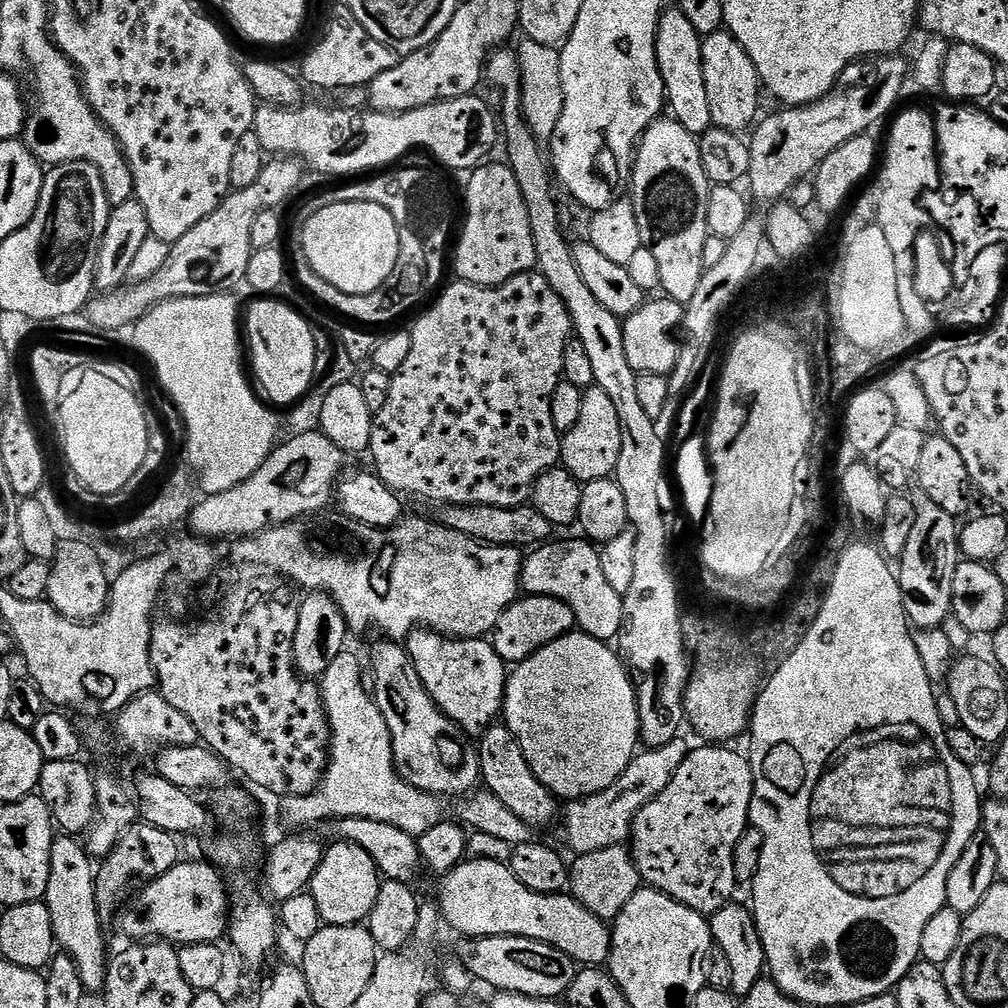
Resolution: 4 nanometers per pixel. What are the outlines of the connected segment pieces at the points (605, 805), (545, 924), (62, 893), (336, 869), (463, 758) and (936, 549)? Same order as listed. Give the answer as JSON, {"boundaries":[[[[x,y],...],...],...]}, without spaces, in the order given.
{"boundaries":[[[[679,735],[674,738],[674,742],[666,742],[666,746],[637,751],[630,766],[626,766],[614,786],[598,794],[583,796],[580,800],[567,801],[565,808],[568,809],[562,812],[564,840],[573,848],[573,853],[581,856],[594,854],[594,850],[606,850],[610,846],[624,844],[629,839],[630,814],[646,806],[646,802],[658,798],[658,794],[670,786],[670,778],[674,778],[678,766],[682,766],[688,757],[690,744],[684,739],[683,735]]],[[[471,860],[451,868],[439,877],[440,915],[464,938],[478,936],[517,936],[546,942],[580,966],[607,965],[612,949],[612,929],[598,914],[586,910],[571,894],[542,894],[522,886],[511,867],[500,860]]],[[[60,834],[52,841],[50,850],[50,882],[46,882],[43,904],[50,910],[57,945],[78,966],[85,993],[103,993],[104,979],[108,973],[110,951],[104,945],[104,932],[100,929],[102,909],[96,898],[96,874],[93,857],[80,844],[75,835]]],[[[332,842],[325,847],[322,862],[316,867],[310,891],[314,902],[318,902],[320,919],[324,924],[363,925],[374,910],[374,902],[378,902],[381,883],[380,869],[376,867],[374,858],[362,850],[362,846]]],[[[380,638],[372,648],[370,670],[376,687],[374,699],[390,730],[396,773],[410,786],[431,792],[433,796],[463,797],[471,793],[482,780],[477,745],[436,705],[434,698],[430,698],[426,686],[422,686],[422,678],[418,678],[418,670],[414,670],[407,647]]],[[[917,491],[915,495],[911,497],[915,513],[914,530],[898,559],[898,579],[909,621],[917,629],[939,628],[945,623],[944,619],[952,616],[954,570],[962,559],[961,525],[957,517],[942,510],[942,506],[932,502],[925,492]]]]}

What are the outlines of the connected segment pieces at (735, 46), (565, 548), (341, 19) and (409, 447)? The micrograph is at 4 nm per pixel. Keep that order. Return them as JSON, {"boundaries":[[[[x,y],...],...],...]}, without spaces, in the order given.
{"boundaries":[[[[721,30],[703,37],[703,41],[702,74],[706,78],[706,99],[710,102],[710,118],[713,125],[732,133],[743,133],[743,128],[751,129],[761,115],[762,85],[758,70],[754,70],[750,54],[742,50],[742,46],[731,32]]],[[[553,539],[533,547],[524,557],[521,589],[529,596],[553,596],[566,602],[574,614],[579,631],[596,640],[615,641],[624,631],[624,597],[610,587],[610,581],[602,571],[597,545],[587,539],[579,539]]],[[[340,2],[328,16],[324,37],[305,54],[299,75],[305,85],[313,84],[316,88],[363,89],[371,84],[374,78],[378,78],[378,74],[386,74],[386,70],[393,68],[397,59],[398,53],[371,36],[366,26],[362,26],[358,18],[354,18],[347,3]]],[[[539,270],[531,272],[523,272],[514,278],[510,278],[506,282],[502,282],[497,288],[487,288],[481,284],[474,282],[466,282],[457,279],[456,284],[452,284],[436,301],[432,304],[429,312],[424,312],[416,320],[416,325],[410,328],[412,337],[410,338],[410,354],[406,357],[406,362],[401,368],[391,373],[392,381],[390,382],[390,394],[386,394],[386,403],[382,406],[382,410],[378,410],[372,417],[372,429],[370,430],[370,457],[372,456],[371,467],[374,469],[375,475],[380,477],[382,482],[386,482],[386,486],[390,486],[393,492],[408,496],[421,496],[424,500],[433,500],[436,506],[445,504],[481,504],[482,506],[498,506],[499,508],[519,508],[527,505],[532,498],[532,487],[536,485],[536,480],[543,472],[549,472],[551,468],[560,464],[560,441],[561,433],[556,431],[554,426],[554,417],[550,415],[550,398],[554,398],[554,386],[558,386],[558,382],[564,375],[562,370],[562,354],[566,354],[566,342],[573,339],[572,319],[566,310],[566,306],[562,302],[562,298],[558,298],[558,294],[554,294],[554,286],[550,286],[550,282],[546,282],[546,278]]]]}

